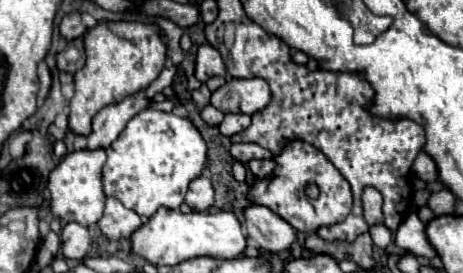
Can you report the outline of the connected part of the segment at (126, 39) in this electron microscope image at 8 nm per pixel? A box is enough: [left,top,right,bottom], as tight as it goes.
[70,22,166,136]

